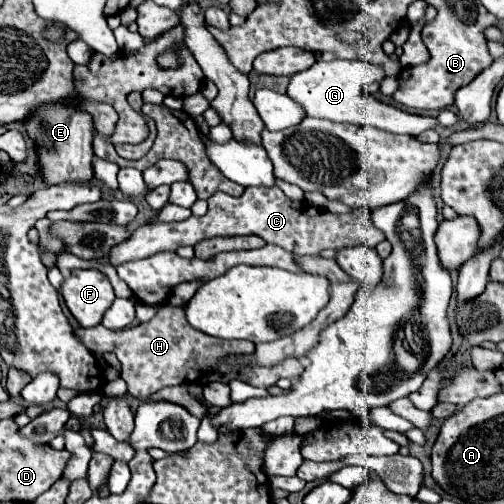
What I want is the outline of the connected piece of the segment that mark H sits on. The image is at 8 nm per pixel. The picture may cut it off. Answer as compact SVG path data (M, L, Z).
M164 305L150 321L138 323L134 327L126 327L120 331L110 331L102 325L96 325L92 329L74 329L74 335L96 355L102 357L104 351L114 351L122 363L120 377L128 385L128 393L136 399L144 397L148 399L152 393L168 387L178 385L186 381L200 379L202 373L218 373L218 381L228 383L230 379L242 379L254 387L268 387L274 385L280 377L296 377L304 371L300 359L288 359L274 367L246 367L246 365L228 365L224 361L226 355L232 353L252 353L254 343L250 341L220 341L216 337L208 337L206 333L200 333L198 329L192 329L188 321L184 319L182 307Z

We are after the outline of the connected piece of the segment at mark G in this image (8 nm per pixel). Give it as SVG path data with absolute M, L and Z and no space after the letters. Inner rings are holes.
M344 59L316 61L310 69L304 69L290 77L286 95L292 97L304 109L306 117L318 117L318 119L328 119L336 123L370 125L370 127L390 131L390 133L410 133L414 137L426 129L440 129L440 123L436 117L412 115L398 107L382 103L378 99L370 99L364 93L364 87L374 81L380 83L382 79L384 79L384 71L364 61L344 61Z

